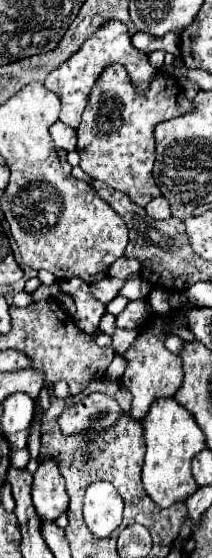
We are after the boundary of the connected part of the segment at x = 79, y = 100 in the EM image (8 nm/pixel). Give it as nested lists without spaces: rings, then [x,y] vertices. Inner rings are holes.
[[[109,21],[105,23],[105,27],[99,27],[93,35],[89,35],[89,39],[85,39],[85,43],[81,45],[81,49],[77,53],[71,55],[71,59],[67,59],[65,63],[61,63],[55,71],[51,71],[45,79],[45,87],[49,91],[55,91],[61,99],[61,115],[59,119],[63,123],[67,123],[69,127],[77,129],[81,123],[81,113],[85,109],[85,101],[89,97],[89,91],[93,87],[93,83],[97,81],[99,73],[109,65],[109,63],[121,63],[125,65],[131,83],[137,91],[145,91],[145,87],[149,87],[153,75],[155,75],[155,67],[151,67],[149,57],[141,51],[137,51],[131,45],[131,35],[129,35],[129,27],[121,21]]]

